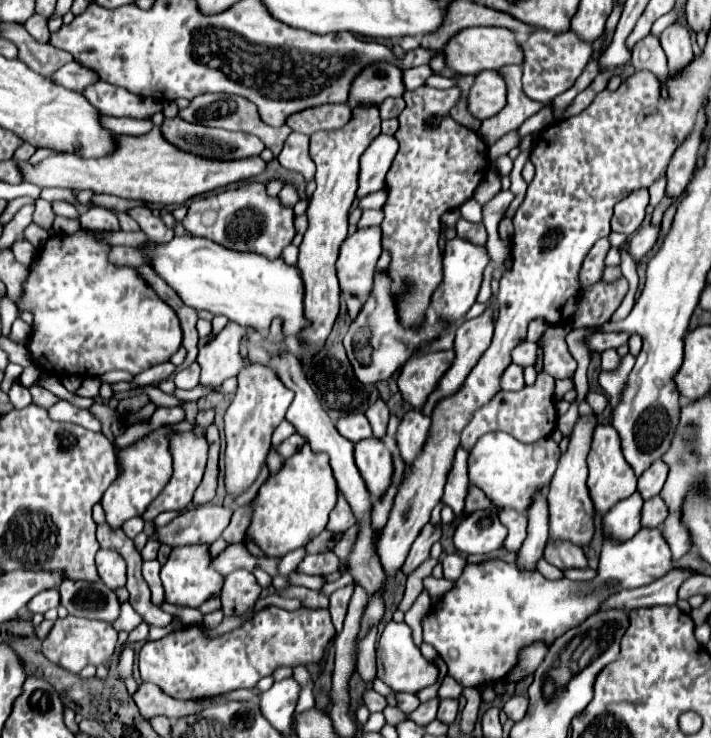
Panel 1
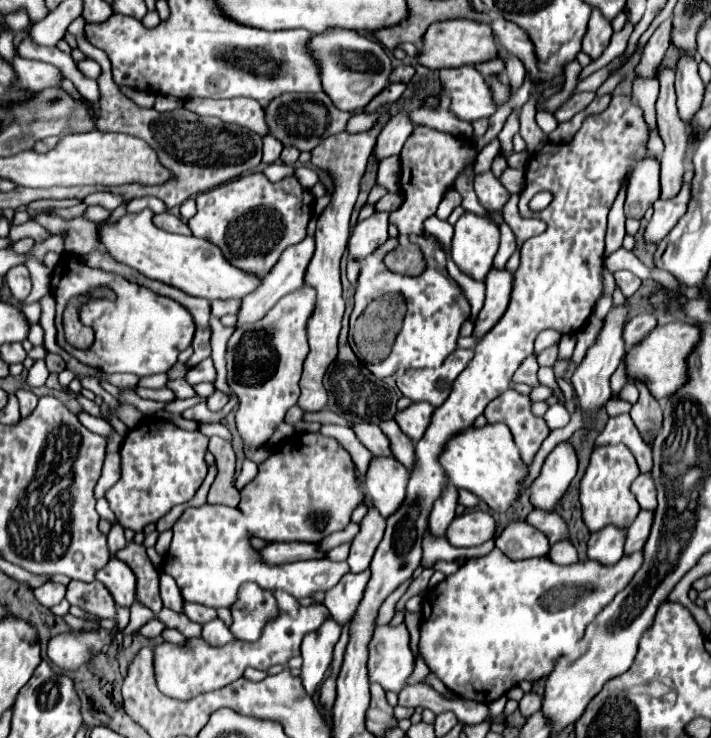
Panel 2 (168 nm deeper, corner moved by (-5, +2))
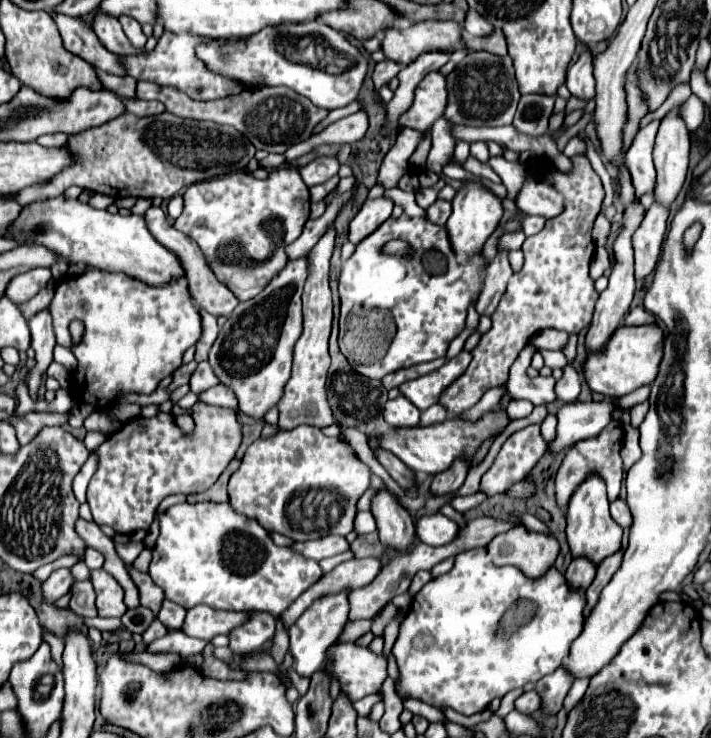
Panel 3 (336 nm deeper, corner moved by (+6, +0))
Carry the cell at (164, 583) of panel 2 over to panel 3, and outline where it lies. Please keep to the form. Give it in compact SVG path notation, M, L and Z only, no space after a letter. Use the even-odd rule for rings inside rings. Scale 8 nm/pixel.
M165 600L161 612L157 614L157 618L163 622L165 628L169 628L169 630L181 630L185 614L187 614L187 610L183 606L177 606L175 602Z

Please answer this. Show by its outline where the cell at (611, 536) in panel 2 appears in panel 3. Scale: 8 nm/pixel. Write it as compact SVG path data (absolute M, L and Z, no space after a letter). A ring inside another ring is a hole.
M581 558L573 560L565 572L567 584L571 590L585 590L595 578L597 566L589 566L589 562L581 562Z

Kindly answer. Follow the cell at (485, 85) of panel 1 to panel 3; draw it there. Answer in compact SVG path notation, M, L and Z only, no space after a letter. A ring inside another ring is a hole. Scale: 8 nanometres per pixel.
M441 72L427 74L419 86L415 88L413 104L407 112L401 114L399 126L401 128L413 128L413 130L427 130L433 126L433 122L443 116L447 102L447 88L445 88L445 76Z

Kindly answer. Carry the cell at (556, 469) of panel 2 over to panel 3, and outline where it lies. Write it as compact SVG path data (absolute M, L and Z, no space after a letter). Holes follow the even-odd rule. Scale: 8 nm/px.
M603 398L601 402L563 404L557 412L557 438L549 444L549 450L559 452L561 448L579 442L581 438L593 438L613 420L615 408L617 404L611 398Z

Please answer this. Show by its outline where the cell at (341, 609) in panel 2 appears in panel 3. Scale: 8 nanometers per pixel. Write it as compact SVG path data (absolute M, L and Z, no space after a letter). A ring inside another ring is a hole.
M377 558L347 560L329 574L321 576L321 580L315 582L309 590L305 590L305 594L301 594L301 598L297 598L297 602L293 602L293 606L289 606L289 610L285 610L285 614L281 614L279 620L283 622L285 628L289 628L299 618L299 614L315 598L319 598L319 594L335 594L337 590L343 590L343 586L349 586L351 590L367 586L379 572L381 572L381 562Z

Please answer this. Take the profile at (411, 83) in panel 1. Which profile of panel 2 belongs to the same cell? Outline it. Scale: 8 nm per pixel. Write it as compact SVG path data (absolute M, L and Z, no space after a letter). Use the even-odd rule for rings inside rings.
M400 64L398 68L394 68L390 82L410 82L414 78L414 74L416 74L416 70L410 64Z

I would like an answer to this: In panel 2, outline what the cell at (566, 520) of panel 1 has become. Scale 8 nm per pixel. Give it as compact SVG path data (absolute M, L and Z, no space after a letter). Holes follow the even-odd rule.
M628 304L620 306L620 308L612 308L608 312L608 316L604 318L604 328L596 340L596 344L588 350L584 362L576 368L574 376L572 376L572 384L578 396L578 410L582 412L584 422L588 424L588 432L596 428L598 422L598 412L604 408L604 404L610 400L612 390L610 390L610 376L614 374L614 370L620 364L620 358L624 356L626 348L624 348L624 340L622 340L622 328L626 322L626 312L628 312Z

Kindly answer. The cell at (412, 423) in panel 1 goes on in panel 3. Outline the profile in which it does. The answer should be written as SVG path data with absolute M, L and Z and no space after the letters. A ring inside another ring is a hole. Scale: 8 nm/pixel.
M397 396L395 400L389 400L385 404L383 416L389 428L405 428L405 426L417 426L421 412L405 396Z

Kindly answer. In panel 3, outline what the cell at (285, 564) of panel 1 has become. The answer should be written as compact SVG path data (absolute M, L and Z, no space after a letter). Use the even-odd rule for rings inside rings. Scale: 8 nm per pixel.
M359 512L357 514L357 522L355 522L355 530L357 534L367 534L367 532L375 532L377 524L371 512Z

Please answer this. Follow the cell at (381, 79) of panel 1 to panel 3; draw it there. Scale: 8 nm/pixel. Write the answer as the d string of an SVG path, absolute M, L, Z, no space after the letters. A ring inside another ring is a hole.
M303 20L295 24L265 26L253 36L245 38L245 46L231 52L221 52L219 46L225 40L211 40L209 44L197 44L195 54L207 70L235 80L243 86L273 88L287 86L297 94L309 98L315 106L325 110L343 108L359 94L363 78L367 74L367 58L345 36L325 22Z

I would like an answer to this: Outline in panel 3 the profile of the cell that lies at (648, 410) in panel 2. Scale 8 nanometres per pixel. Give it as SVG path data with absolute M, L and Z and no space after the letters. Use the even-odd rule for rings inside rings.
M625 426L625 440L623 440L623 466L629 470L639 458L641 458L641 448L639 448L639 432L633 430L631 426Z

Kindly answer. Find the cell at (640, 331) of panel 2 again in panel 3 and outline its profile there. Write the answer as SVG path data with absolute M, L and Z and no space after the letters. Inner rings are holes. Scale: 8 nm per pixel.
M633 308L623 318L623 324L653 324L653 322L655 322L655 316L645 312L645 308Z

